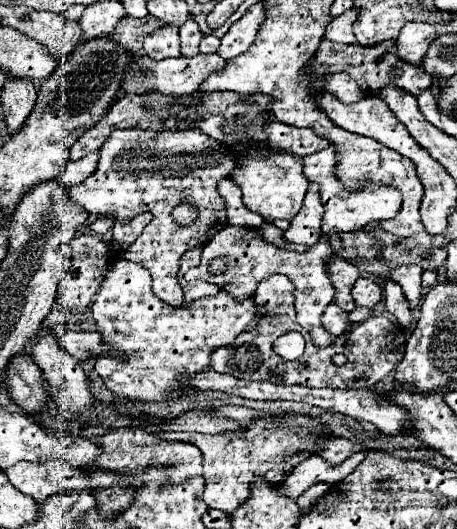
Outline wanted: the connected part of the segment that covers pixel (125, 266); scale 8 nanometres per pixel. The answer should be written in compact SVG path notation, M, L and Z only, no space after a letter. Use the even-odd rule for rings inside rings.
M116 259L102 281L92 315L104 345L119 348L125 355L122 361L112 357L96 359L94 371L106 389L120 397L160 403L168 395L182 395L184 387L178 383L178 377L208 369L212 351L218 345L232 343L252 321L256 307L252 299L234 301L228 293L220 291L216 297L198 299L174 309L152 293L148 269L126 259ZM154 311L158 311L158 319L154 319Z

